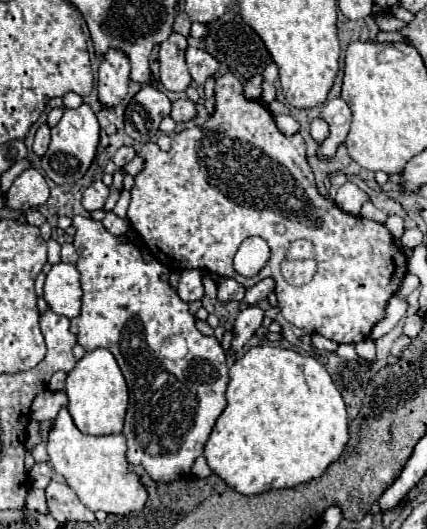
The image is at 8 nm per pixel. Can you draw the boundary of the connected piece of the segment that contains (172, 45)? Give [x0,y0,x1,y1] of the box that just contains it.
[158,33,192,91]

